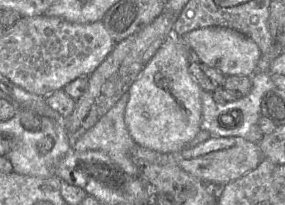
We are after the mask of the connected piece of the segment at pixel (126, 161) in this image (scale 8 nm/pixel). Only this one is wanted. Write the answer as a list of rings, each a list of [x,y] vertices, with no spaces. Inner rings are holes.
[[[129,93],[121,99],[72,147],[73,151],[102,151],[125,173],[139,176],[139,170],[134,163],[131,151],[135,145],[126,126],[124,114]]]

